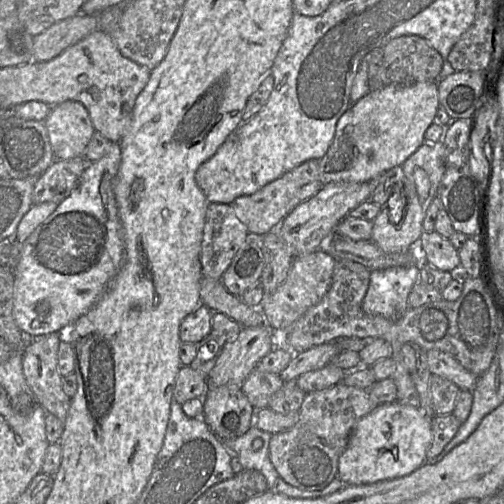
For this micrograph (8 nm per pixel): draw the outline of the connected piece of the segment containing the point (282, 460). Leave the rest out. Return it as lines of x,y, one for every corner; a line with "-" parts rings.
344,383
306,394
297,423
286,431
273,434
269,442
270,460
280,478
304,491
324,489
337,476
339,457
347,447
353,427
377,406
368,390

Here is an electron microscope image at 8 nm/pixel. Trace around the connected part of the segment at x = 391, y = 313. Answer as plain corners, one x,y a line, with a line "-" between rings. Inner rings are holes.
415,266
371,271
362,311
368,315
399,320
409,310
408,295
418,283
419,270

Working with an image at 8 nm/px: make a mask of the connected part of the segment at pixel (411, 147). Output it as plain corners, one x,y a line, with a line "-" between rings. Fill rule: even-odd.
437,81
389,85
370,91
352,104
337,122
332,144
326,155
319,160
318,179
322,187
329,184
376,182
386,172
402,166
424,143
426,130
434,123
439,106

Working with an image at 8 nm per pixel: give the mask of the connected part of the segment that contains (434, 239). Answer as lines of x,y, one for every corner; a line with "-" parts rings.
435,231
422,232
419,239
430,266
440,271
459,272
459,254
450,240
443,238

